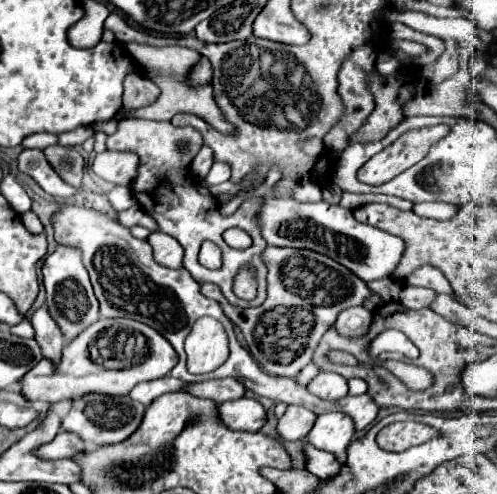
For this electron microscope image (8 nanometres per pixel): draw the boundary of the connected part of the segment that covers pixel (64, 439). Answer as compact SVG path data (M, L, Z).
M60 431L58 437L54 437L50 443L40 445L34 451L34 455L40 459L72 459L76 453L84 449L86 449L86 443L76 433Z

